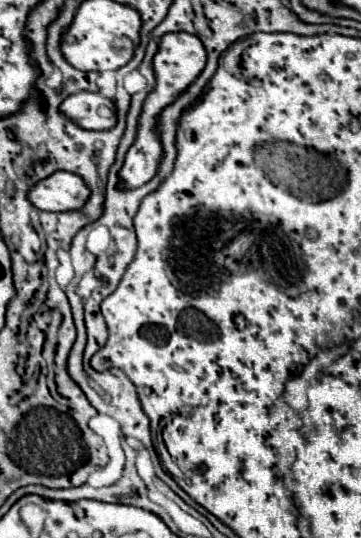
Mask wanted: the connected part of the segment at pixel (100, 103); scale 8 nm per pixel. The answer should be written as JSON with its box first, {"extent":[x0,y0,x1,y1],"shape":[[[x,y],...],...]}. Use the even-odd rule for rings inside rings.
{"extent":[60,92,116,130],"shape":[[[78,92],[60,104],[60,112],[84,130],[108,130],[116,126],[114,100],[98,92]]]}

